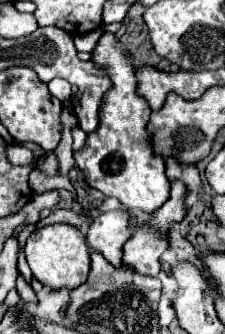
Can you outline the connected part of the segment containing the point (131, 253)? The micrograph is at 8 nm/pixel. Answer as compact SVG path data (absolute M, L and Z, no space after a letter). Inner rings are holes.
M171 180L171 198L165 202L165 206L161 206L157 212L153 212L151 220L145 222L141 228L137 228L135 234L127 240L127 244L123 248L125 266L133 266L139 274L149 274L149 276L157 276L161 272L159 258L169 248L169 230L173 228L173 224L181 222L189 212L185 200L187 200L187 186L183 186L183 182L179 182L179 180Z

